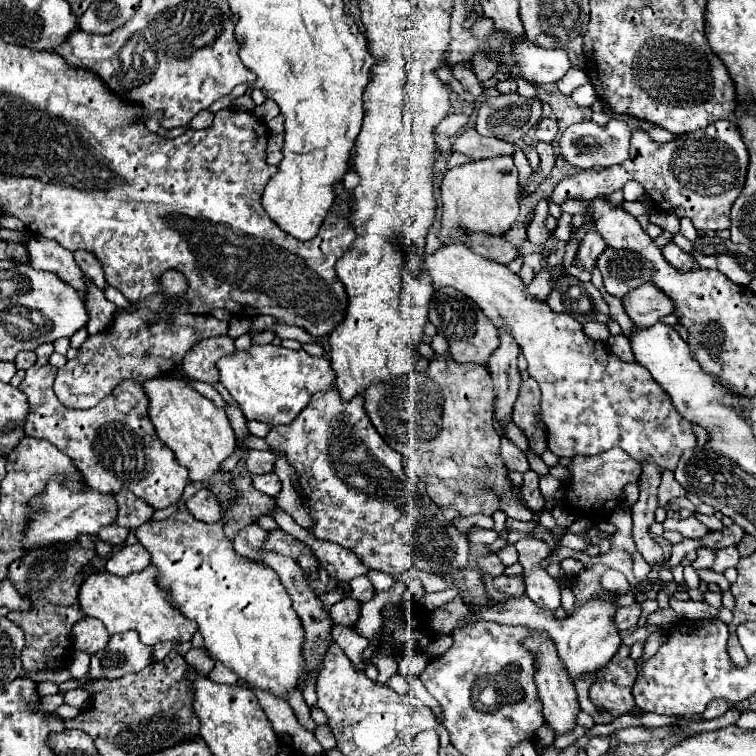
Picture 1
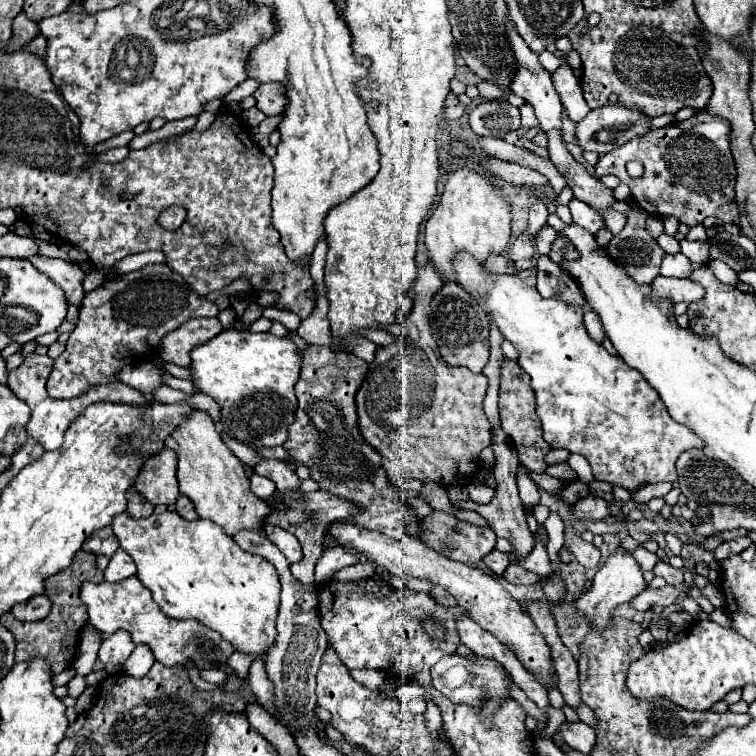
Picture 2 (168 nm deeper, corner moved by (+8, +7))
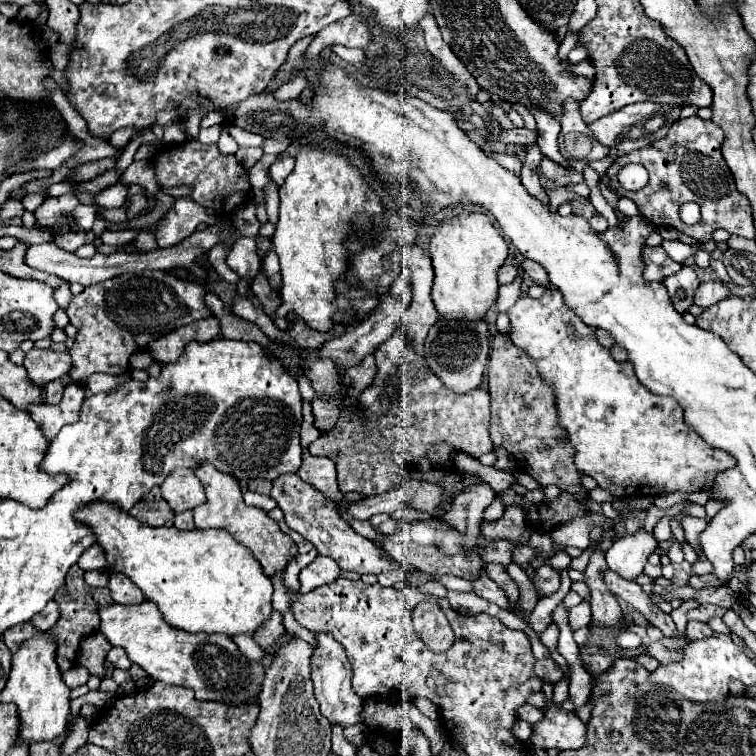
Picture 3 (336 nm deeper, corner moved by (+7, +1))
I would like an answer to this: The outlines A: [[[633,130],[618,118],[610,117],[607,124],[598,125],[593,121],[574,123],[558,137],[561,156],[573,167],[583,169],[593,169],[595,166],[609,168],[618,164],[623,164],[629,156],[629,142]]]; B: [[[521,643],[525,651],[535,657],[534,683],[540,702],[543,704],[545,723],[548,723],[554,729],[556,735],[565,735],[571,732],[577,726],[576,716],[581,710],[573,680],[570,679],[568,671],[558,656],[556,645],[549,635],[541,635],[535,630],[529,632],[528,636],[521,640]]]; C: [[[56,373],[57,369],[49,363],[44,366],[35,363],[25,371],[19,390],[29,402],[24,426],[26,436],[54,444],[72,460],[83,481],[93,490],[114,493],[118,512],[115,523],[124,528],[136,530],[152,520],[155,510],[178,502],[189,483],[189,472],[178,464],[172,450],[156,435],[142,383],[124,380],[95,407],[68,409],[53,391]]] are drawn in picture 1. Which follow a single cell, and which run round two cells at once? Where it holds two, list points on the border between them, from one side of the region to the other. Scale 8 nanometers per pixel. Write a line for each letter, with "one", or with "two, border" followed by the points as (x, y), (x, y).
A: one
B: one
C: two, border (115, 494), (120, 490), (129, 490), (155, 509)

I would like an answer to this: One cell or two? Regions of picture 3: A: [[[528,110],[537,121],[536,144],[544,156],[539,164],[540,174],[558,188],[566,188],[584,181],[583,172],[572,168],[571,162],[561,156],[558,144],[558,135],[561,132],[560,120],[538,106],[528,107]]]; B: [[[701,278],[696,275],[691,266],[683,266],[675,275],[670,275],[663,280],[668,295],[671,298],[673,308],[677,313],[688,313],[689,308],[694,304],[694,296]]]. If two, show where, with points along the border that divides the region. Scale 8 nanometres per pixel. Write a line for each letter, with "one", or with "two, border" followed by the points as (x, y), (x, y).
A: two, border (544, 156), (558, 162), (562, 166), (570, 167)
B: one

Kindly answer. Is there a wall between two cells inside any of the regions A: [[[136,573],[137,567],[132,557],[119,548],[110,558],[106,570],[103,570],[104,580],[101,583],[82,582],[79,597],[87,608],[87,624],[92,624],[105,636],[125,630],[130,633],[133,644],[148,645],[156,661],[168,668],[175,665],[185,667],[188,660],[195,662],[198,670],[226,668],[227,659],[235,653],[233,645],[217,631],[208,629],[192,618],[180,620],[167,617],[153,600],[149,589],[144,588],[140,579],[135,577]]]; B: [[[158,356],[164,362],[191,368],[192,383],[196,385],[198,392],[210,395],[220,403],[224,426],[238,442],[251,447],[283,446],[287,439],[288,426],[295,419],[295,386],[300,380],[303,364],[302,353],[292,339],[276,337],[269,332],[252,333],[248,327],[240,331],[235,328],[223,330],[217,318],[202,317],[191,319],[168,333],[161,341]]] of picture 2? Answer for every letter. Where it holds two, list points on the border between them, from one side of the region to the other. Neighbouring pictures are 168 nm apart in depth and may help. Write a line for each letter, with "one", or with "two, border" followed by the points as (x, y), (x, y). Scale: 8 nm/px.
A: two, border (134, 575), (131, 574), (122, 580), (104, 580)
B: two, border (222, 329), (213, 338), (198, 345), (189, 354), (191, 367)

